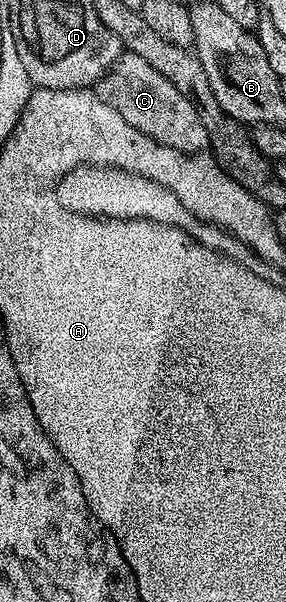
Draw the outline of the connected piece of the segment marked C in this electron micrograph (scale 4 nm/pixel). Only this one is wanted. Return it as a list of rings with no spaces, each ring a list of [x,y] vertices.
[[[123,51],[109,72],[98,81],[96,91],[99,98],[108,102],[108,106],[128,122],[128,126],[136,126],[140,134],[152,138],[157,144],[191,154],[202,154],[209,149],[208,130],[204,130],[204,122],[200,122],[200,114],[196,114],[193,102],[180,94],[180,90],[152,66],[152,62],[144,62],[144,58],[135,52]]]

